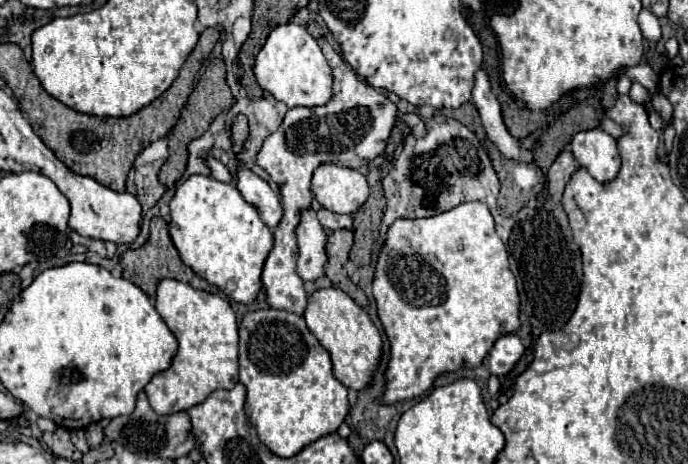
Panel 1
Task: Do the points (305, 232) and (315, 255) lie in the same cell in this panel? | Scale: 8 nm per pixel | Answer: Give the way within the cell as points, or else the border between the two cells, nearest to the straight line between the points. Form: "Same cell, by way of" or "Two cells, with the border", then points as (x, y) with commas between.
Same cell, by way of (313, 241)

